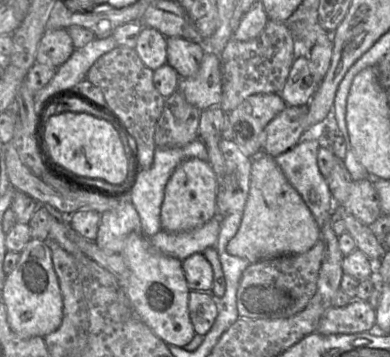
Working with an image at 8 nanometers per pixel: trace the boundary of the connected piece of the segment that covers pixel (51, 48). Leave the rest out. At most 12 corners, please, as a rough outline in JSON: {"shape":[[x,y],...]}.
{"shape":[[46,29],[36,63],[59,67],[74,50],[67,29]]}

